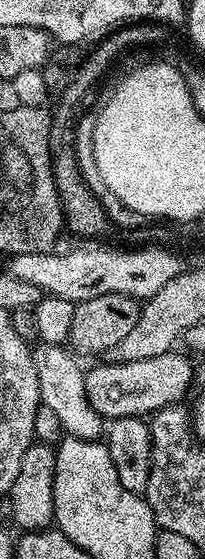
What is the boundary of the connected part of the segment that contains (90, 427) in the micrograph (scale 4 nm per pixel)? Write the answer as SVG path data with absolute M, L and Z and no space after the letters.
M39 342L33 350L40 385L40 403L53 408L62 429L70 437L96 441L104 433L105 420L91 407L85 396L83 384L84 367L79 367L80 359L66 345L54 346Z

